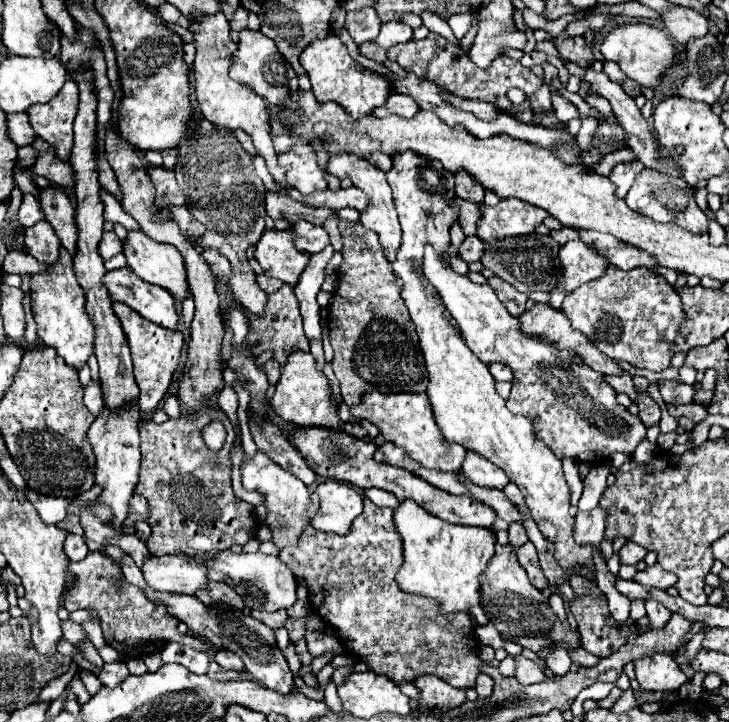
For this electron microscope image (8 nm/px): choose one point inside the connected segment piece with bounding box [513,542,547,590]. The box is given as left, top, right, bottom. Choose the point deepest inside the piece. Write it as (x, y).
(526, 554)

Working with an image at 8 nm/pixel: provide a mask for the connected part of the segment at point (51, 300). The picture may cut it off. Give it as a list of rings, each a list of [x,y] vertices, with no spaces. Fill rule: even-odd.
[[[63,248],[61,260],[53,264],[49,274],[31,276],[31,310],[37,322],[37,334],[45,346],[55,348],[57,354],[77,372],[95,354],[95,326],[85,312],[85,292],[73,272],[73,256]]]

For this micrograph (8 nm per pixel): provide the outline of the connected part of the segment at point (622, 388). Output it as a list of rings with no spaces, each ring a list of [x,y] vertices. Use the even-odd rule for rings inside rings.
[[[629,374],[623,376],[605,376],[605,380],[615,388],[615,392],[625,392],[633,402],[637,400],[637,390],[633,386],[633,380]]]

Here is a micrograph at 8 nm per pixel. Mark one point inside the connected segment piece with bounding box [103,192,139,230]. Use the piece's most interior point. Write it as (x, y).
(113, 212)

